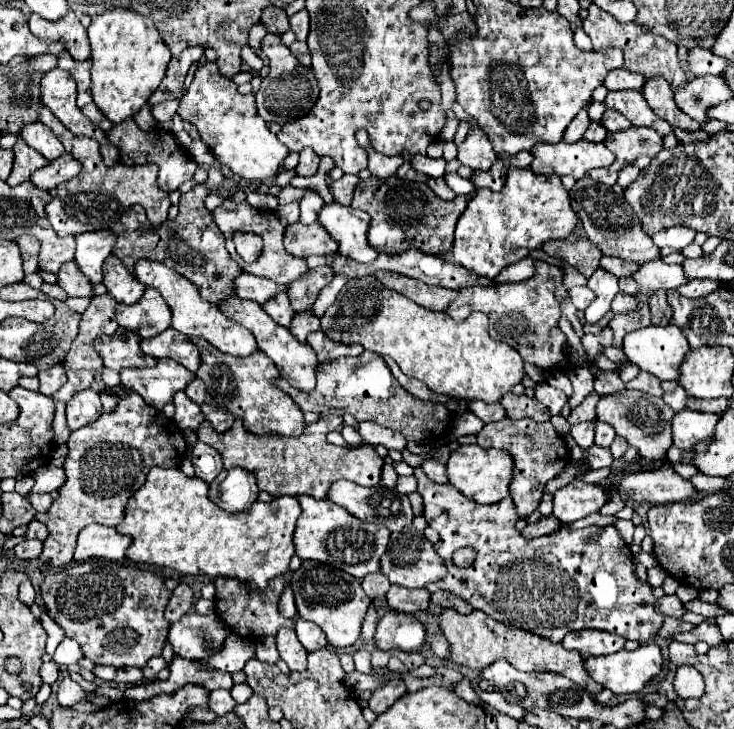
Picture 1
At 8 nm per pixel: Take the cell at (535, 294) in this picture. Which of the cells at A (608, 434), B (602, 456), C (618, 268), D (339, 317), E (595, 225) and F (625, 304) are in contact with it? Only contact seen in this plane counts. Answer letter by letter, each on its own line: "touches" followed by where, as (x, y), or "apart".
A: apart
B: apart
C: apart
D: touches (488, 330)
E: apart
F: apart

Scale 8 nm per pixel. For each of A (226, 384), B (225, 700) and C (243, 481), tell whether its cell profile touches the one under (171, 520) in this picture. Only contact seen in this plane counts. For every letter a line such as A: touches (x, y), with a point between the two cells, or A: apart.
A: apart
B: apart
C: touches (226, 509)

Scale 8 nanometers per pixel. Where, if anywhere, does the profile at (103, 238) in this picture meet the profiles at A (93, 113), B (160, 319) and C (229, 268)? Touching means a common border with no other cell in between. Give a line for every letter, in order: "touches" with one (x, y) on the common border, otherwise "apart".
A: apart
B: apart
C: touches (116, 241)

